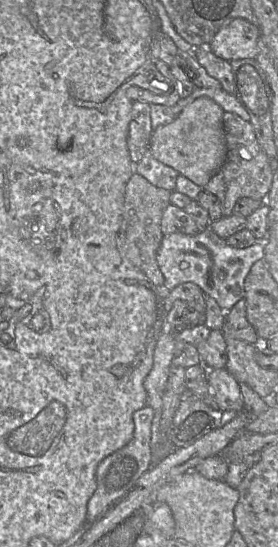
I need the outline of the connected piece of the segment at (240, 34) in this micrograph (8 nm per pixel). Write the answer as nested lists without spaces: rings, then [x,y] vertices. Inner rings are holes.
[[[234,18],[216,33],[208,49],[226,61],[256,59],[259,38],[257,25],[242,18]]]

